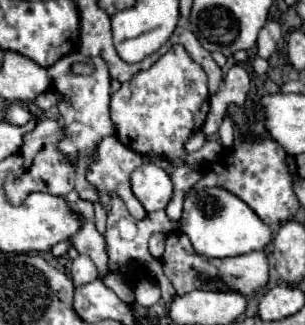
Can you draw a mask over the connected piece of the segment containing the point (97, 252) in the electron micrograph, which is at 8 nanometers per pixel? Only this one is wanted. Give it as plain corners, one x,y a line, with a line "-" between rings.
81,217
81,219
83,219
81,231
71,237
73,247
75,247
79,253
87,255
87,257
95,263
95,267
97,267
97,271
99,271
99,277
105,277
105,275
111,273
105,237
95,229
95,223
93,223
93,221
87,221
85,217

